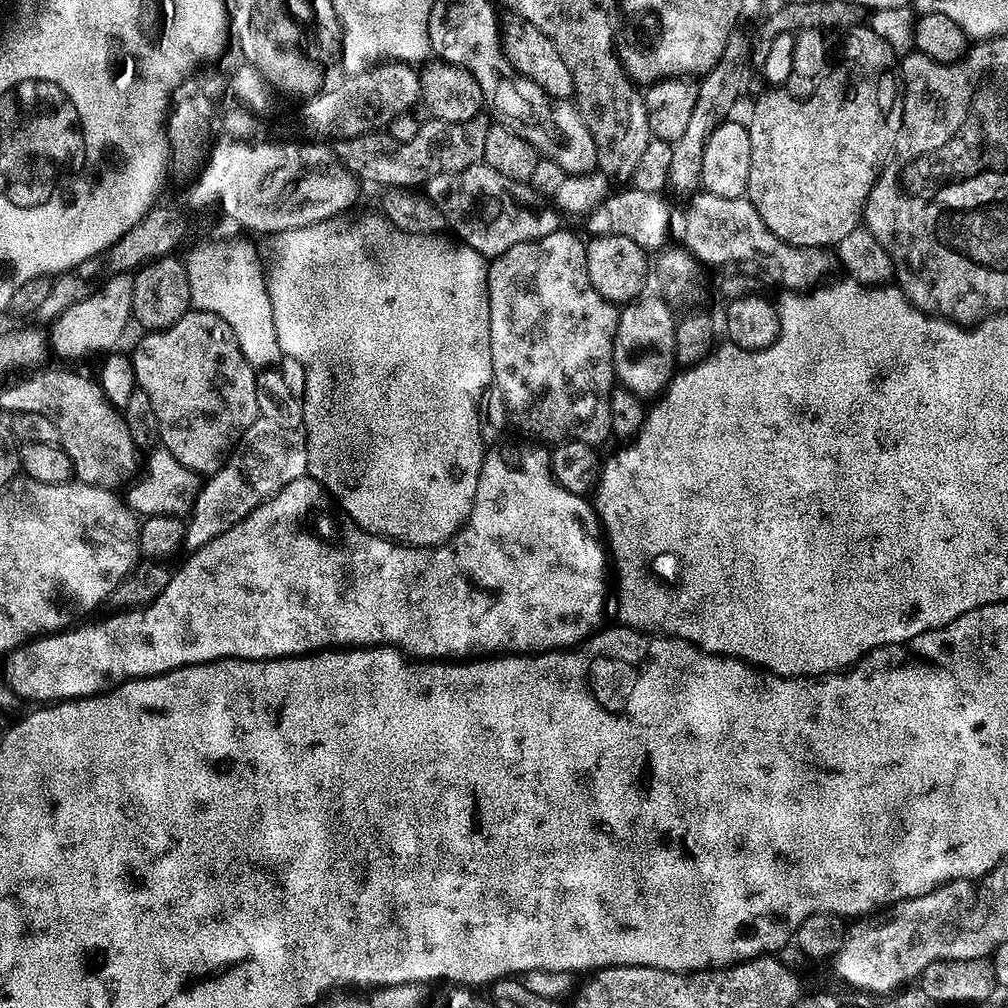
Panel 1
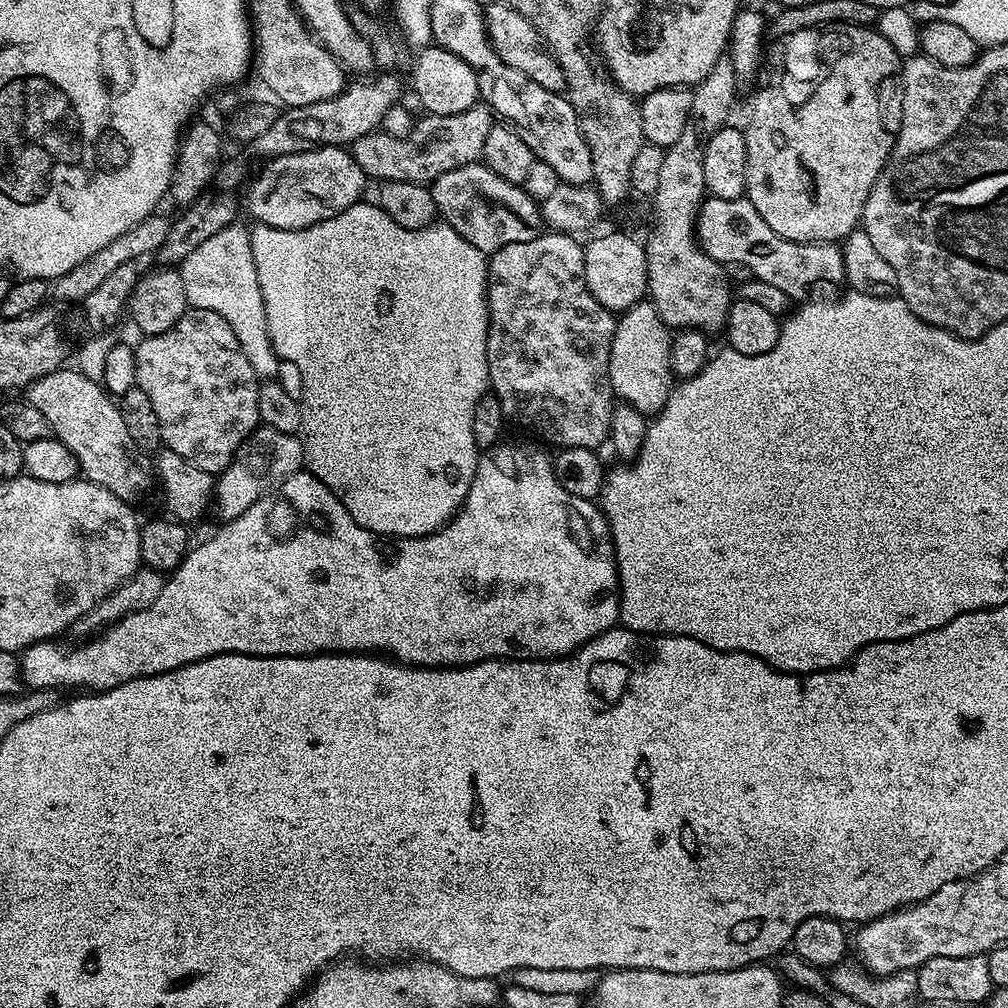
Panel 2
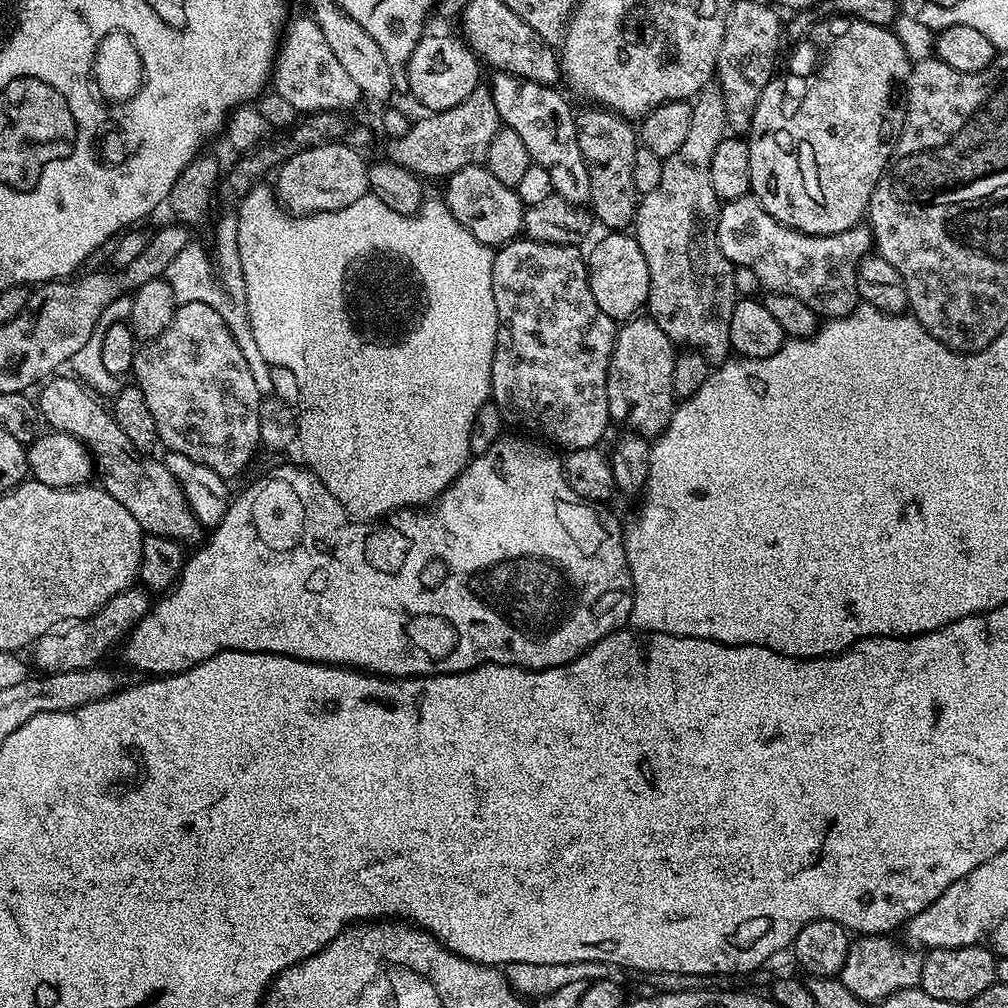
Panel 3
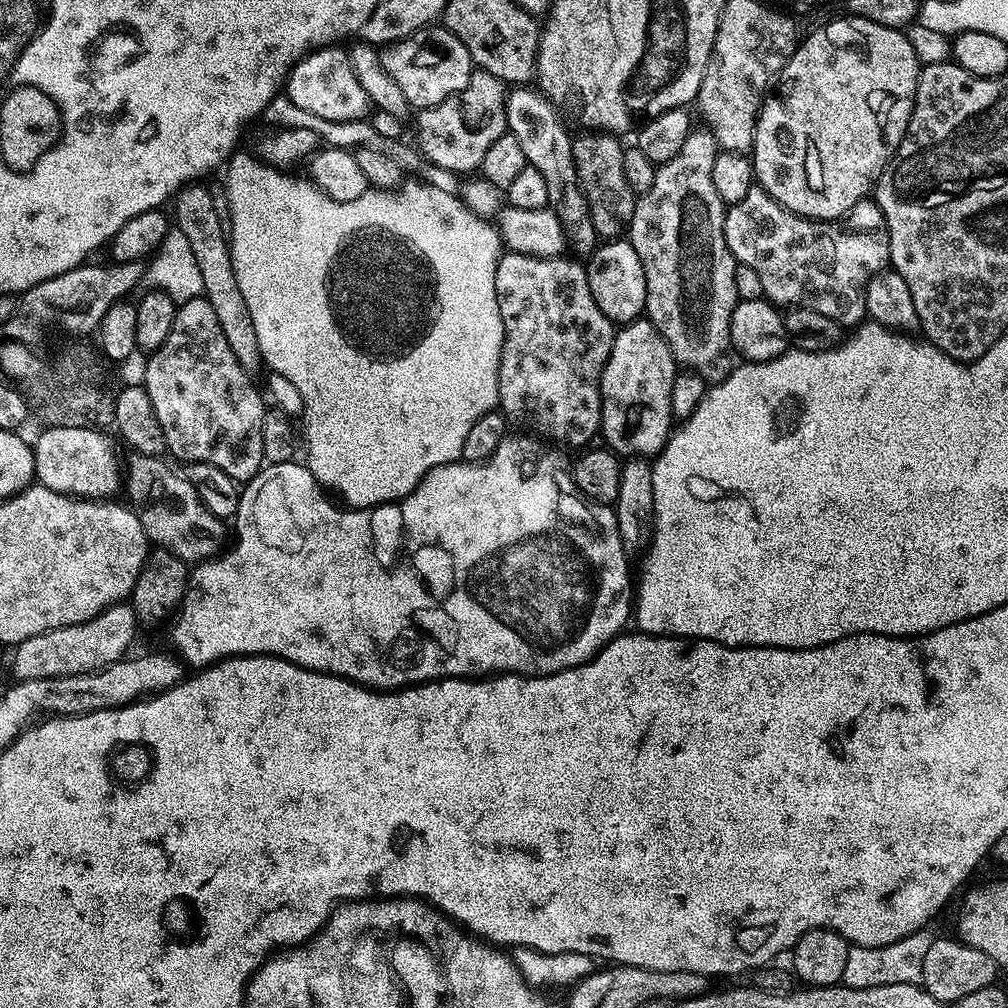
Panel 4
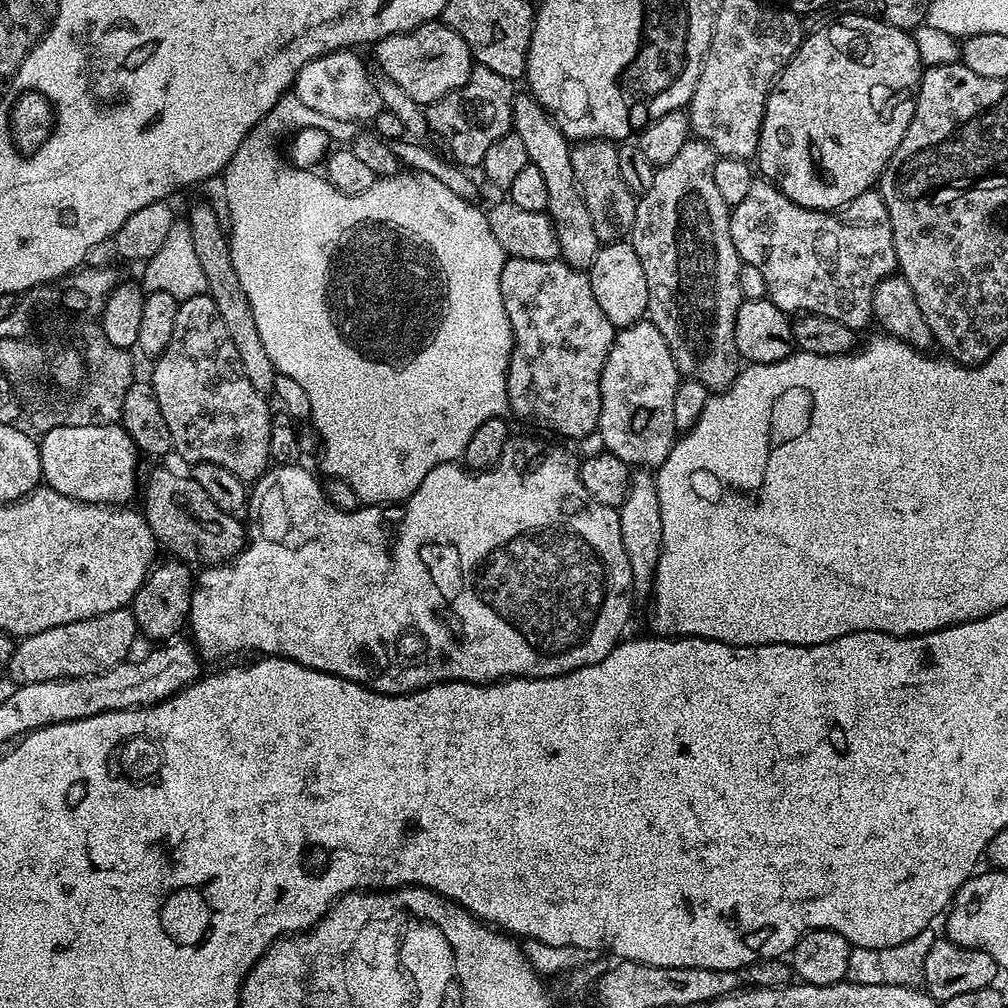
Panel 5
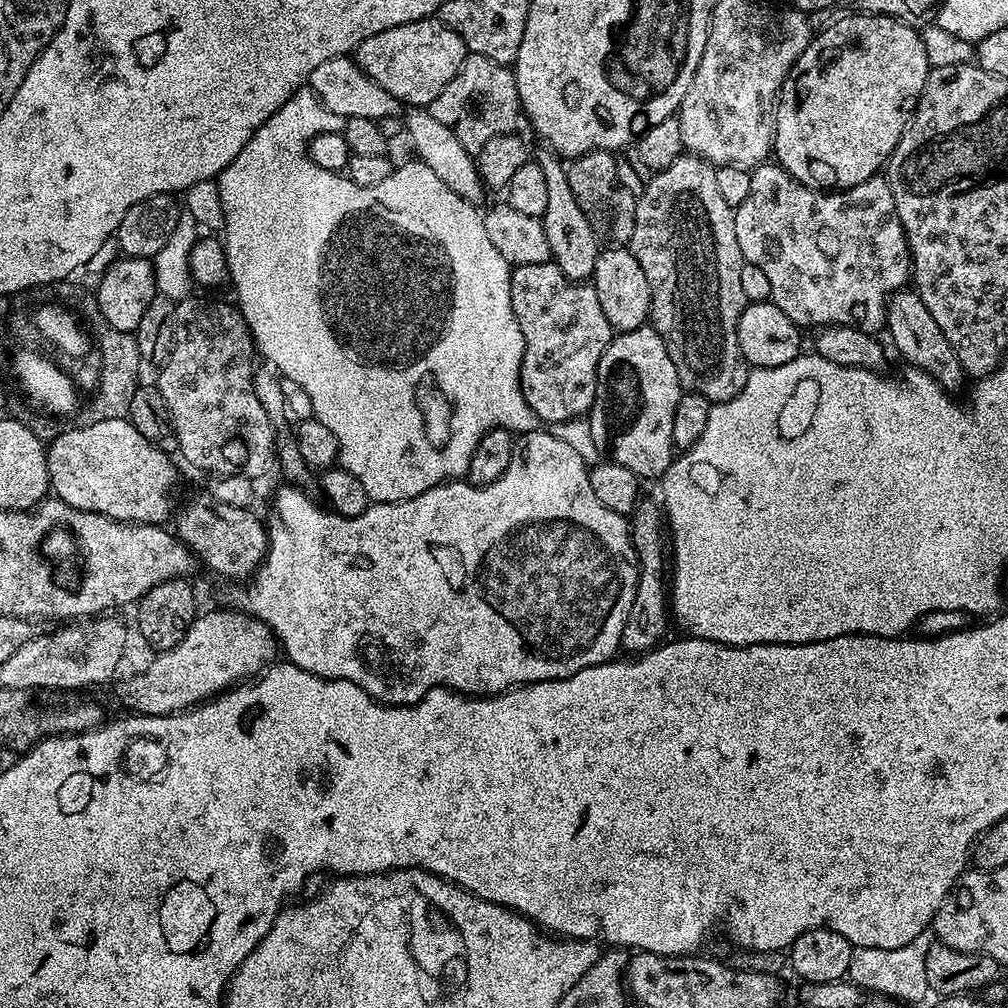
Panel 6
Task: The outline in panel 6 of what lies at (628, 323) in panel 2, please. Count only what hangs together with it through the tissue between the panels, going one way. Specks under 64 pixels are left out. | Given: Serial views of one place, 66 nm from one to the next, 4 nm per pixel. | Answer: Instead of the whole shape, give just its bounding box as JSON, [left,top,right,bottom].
[586,326,681,481]

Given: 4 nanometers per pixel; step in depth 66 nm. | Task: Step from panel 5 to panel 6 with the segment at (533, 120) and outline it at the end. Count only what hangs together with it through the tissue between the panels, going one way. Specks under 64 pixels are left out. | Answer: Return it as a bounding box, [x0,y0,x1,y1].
[535,150,602,282]

